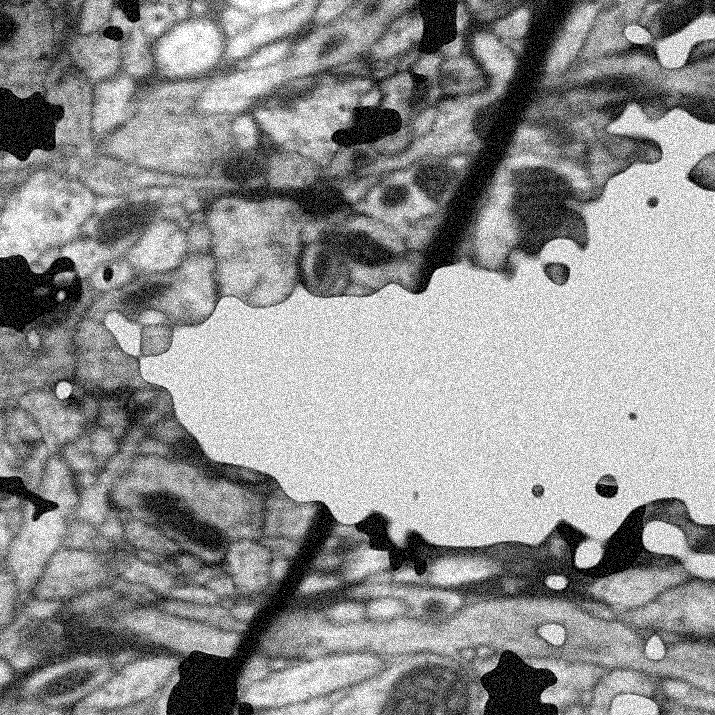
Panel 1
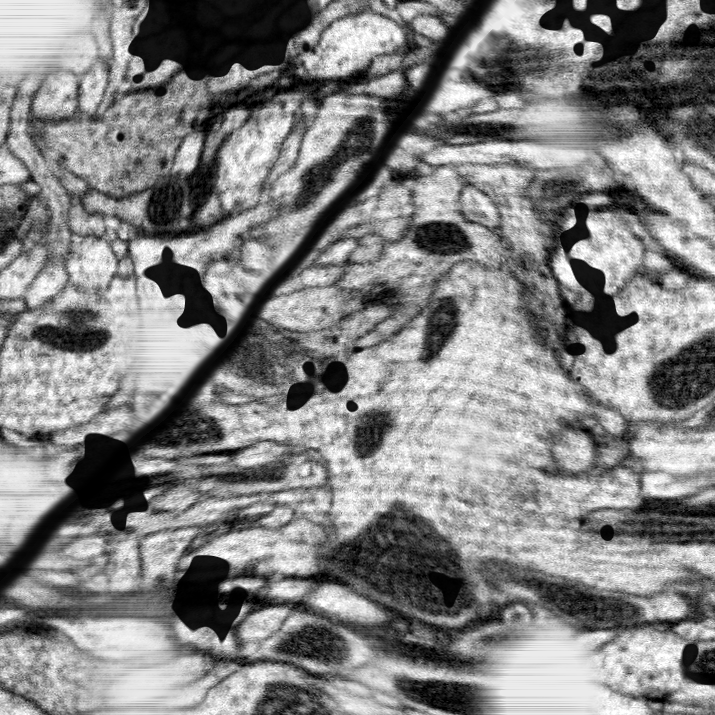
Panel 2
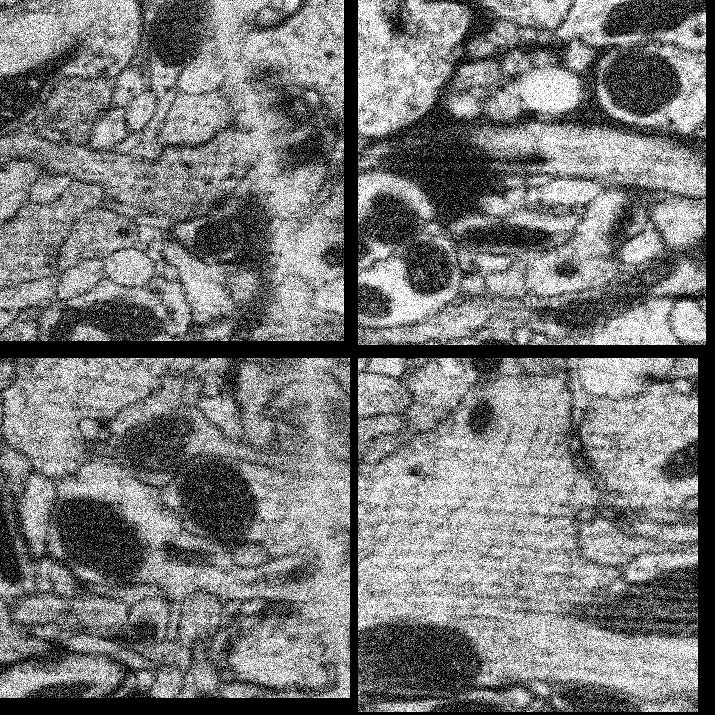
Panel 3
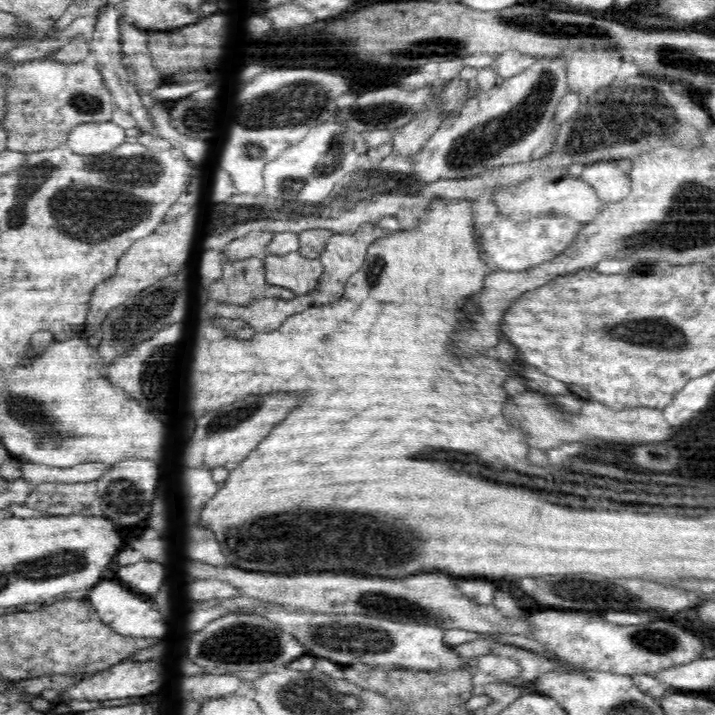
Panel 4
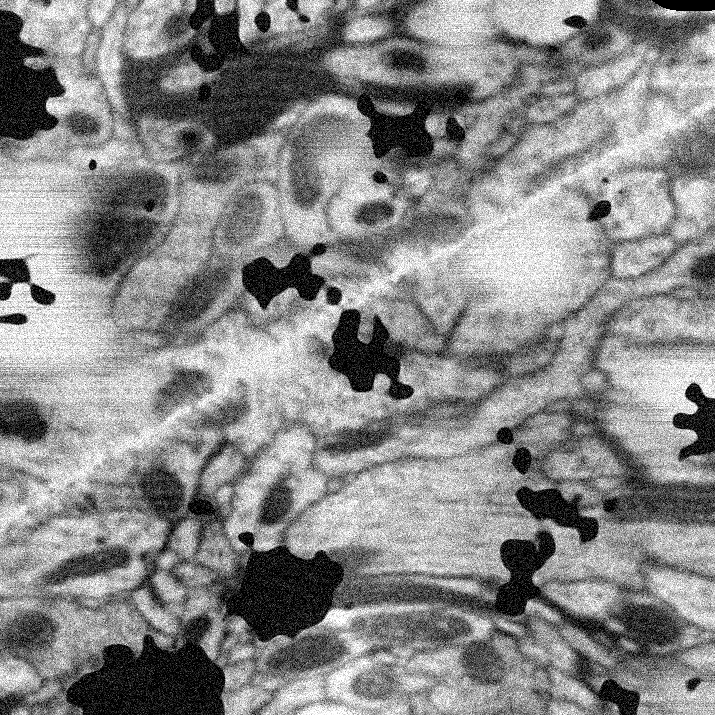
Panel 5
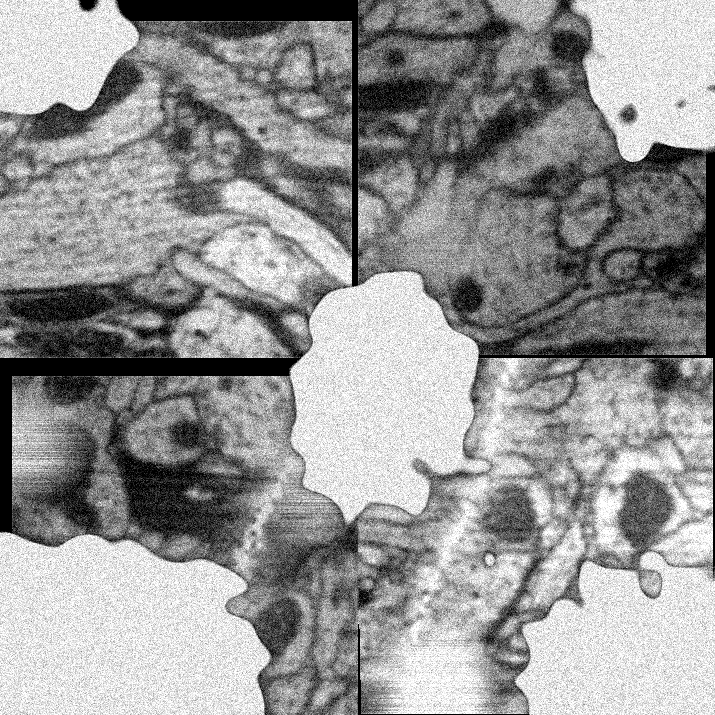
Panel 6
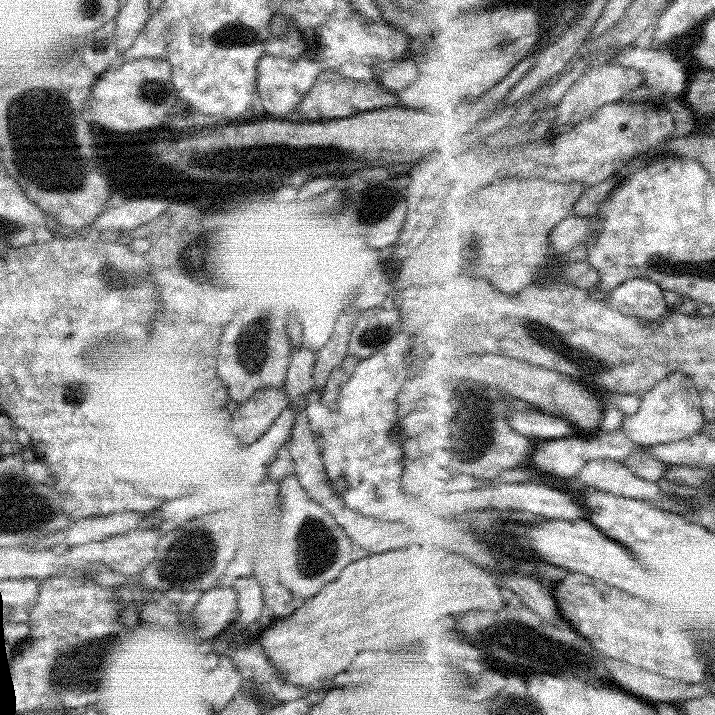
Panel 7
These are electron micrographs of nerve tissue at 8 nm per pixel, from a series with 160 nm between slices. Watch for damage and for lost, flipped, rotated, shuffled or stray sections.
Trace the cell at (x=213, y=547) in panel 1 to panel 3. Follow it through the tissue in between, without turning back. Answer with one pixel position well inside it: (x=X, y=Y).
(x=103, y=522)

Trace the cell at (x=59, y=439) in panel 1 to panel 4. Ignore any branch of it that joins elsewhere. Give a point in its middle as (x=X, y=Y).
(x=54, y=226)

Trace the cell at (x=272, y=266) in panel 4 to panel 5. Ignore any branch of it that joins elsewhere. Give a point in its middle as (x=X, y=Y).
(x=406, y=326)

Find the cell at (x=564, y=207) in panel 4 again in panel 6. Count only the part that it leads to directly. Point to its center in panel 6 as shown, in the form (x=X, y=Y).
(x=584, y=214)

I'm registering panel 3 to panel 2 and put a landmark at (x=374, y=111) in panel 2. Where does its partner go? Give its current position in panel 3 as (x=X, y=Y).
(x=422, y=163)

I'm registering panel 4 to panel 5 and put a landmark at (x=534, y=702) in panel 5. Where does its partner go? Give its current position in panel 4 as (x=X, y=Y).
(x=485, y=707)

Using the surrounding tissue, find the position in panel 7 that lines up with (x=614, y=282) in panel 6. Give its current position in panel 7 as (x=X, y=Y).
(x=622, y=299)

